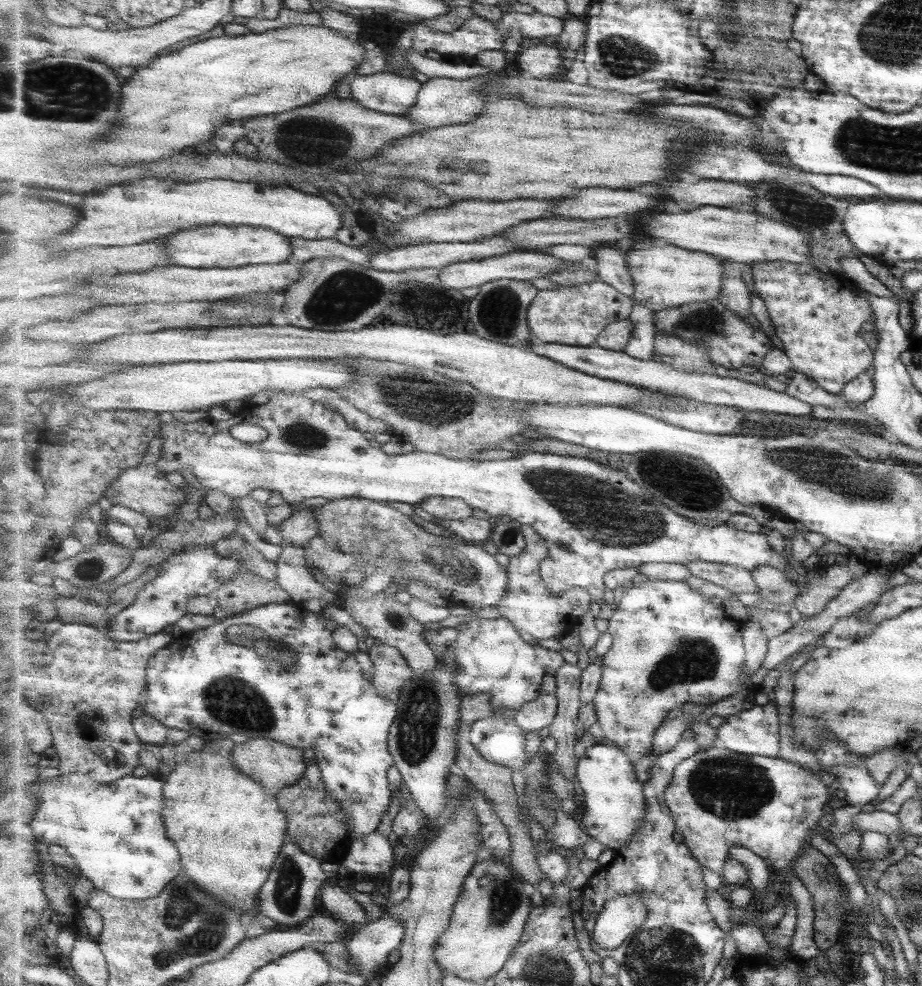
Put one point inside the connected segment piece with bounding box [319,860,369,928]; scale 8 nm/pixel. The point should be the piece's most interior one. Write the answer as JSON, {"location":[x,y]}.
{"location":[334,900]}

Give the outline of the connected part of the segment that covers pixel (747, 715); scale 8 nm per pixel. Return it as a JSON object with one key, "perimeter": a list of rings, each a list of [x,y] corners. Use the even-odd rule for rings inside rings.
{"perimeter":[[[771,699],[766,705],[755,706],[749,703],[737,715],[727,717],[726,721],[718,728],[716,745],[738,754],[753,754],[753,756],[769,756],[781,758],[779,711],[776,701]]]}

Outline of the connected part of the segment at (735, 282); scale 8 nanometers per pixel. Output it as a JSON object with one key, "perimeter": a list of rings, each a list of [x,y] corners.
{"perimeter":[[[722,259],[721,263],[724,264],[723,291],[718,300],[727,306],[731,313],[746,320],[751,314],[751,292],[741,278],[740,265]]]}

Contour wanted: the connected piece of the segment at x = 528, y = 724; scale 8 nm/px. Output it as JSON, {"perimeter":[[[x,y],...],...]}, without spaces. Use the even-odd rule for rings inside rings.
{"perimeter":[[[542,693],[537,699],[524,704],[516,714],[516,723],[525,732],[539,732],[555,720],[559,708],[559,699],[554,693]]]}

